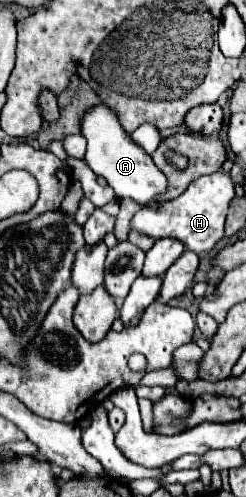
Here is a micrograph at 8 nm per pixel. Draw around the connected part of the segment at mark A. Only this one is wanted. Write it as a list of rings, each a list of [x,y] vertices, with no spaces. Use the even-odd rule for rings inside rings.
[[[107,105],[93,107],[85,113],[81,121],[81,131],[87,139],[85,161],[95,171],[95,175],[107,179],[109,187],[115,191],[119,199],[133,199],[135,203],[151,209],[157,209],[161,205],[157,197],[167,191],[167,177],[157,169],[153,159],[129,139],[129,133],[121,127],[117,115],[109,111]]]

